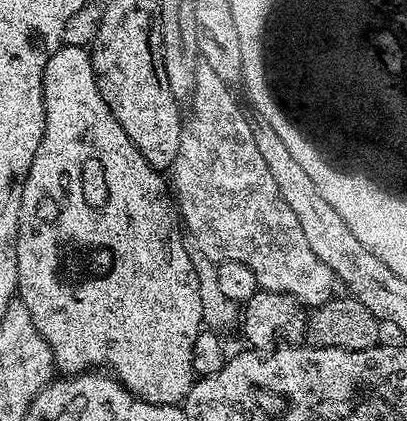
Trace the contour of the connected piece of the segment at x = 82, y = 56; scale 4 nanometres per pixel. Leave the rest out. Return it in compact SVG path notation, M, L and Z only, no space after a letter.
M61 45L46 61L46 69L42 77L42 93L46 109L46 131L42 133L42 145L38 145L38 153L34 153L34 165L30 165L30 173L26 177L26 189L22 189L22 213L18 217L18 299L30 309L30 317L34 317L34 325L38 325L38 333L50 345L52 356L56 362L55 370L65 376L83 375L93 369L107 369L121 385L136 398L147 403L170 405L183 404L184 398L190 393L194 382L192 369L192 350L194 337L205 326L202 313L202 300L199 297L199 279L186 255L182 245L182 223L178 218L178 208L170 194L169 184L165 176L138 153L134 141L126 137L126 129L118 125L118 117L110 113L110 105L102 101L102 93L98 93L96 74L92 68L91 54L83 47Z

